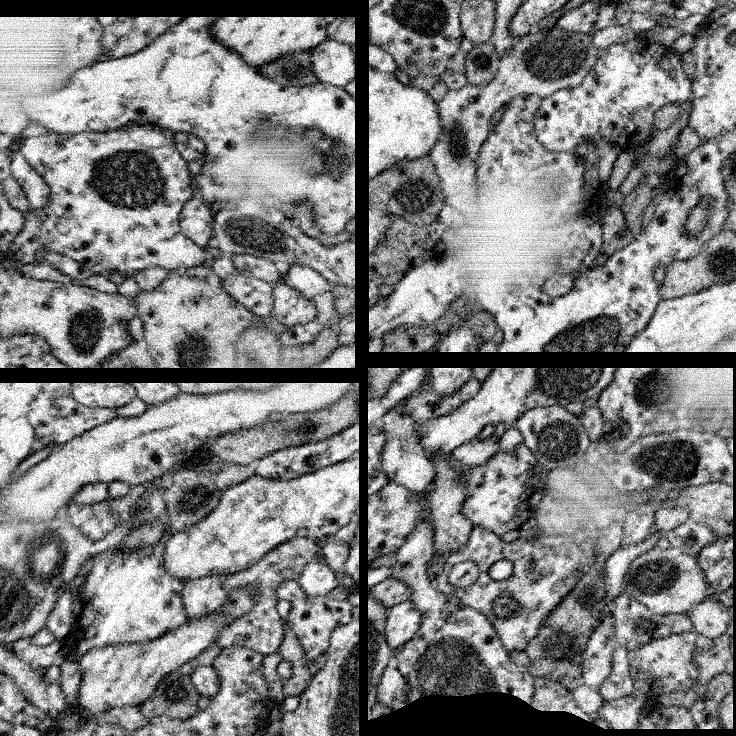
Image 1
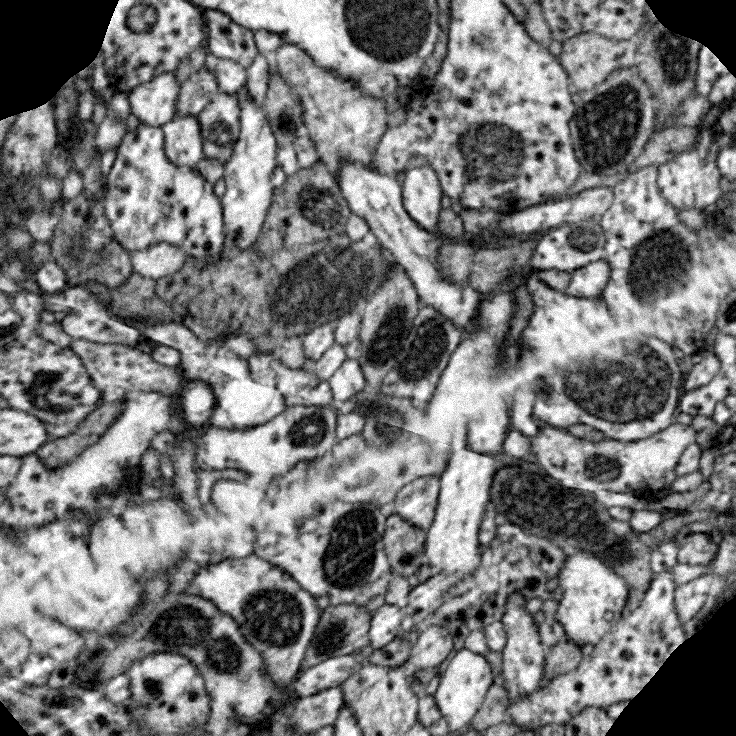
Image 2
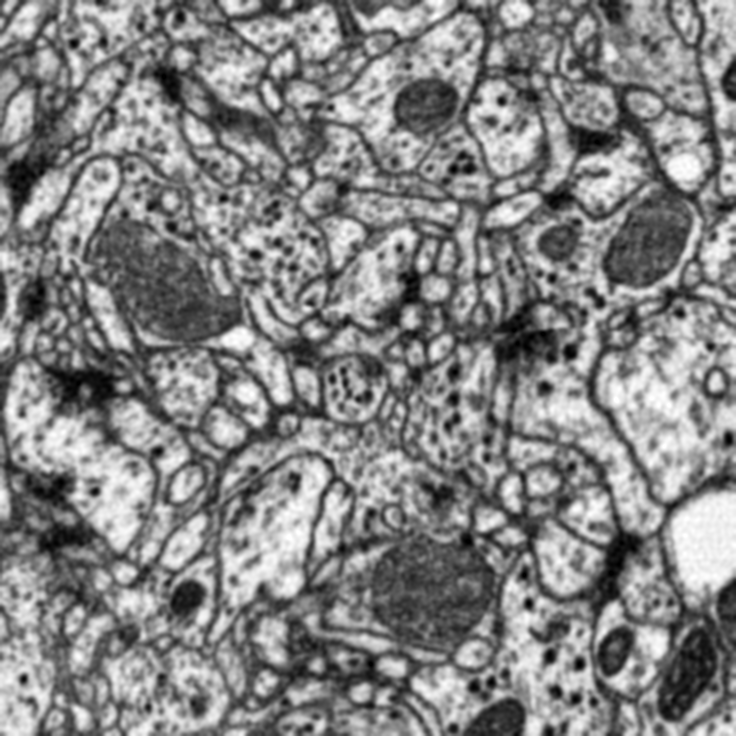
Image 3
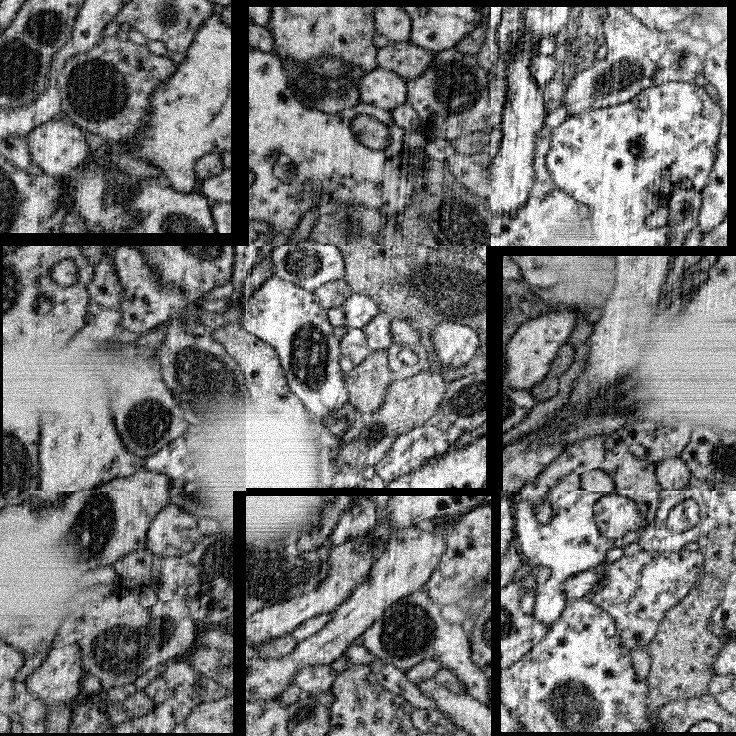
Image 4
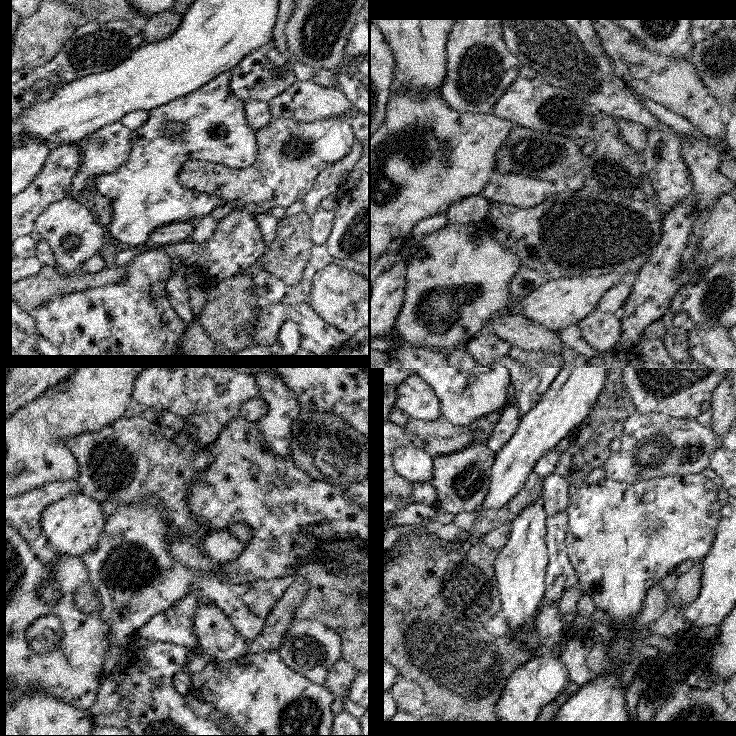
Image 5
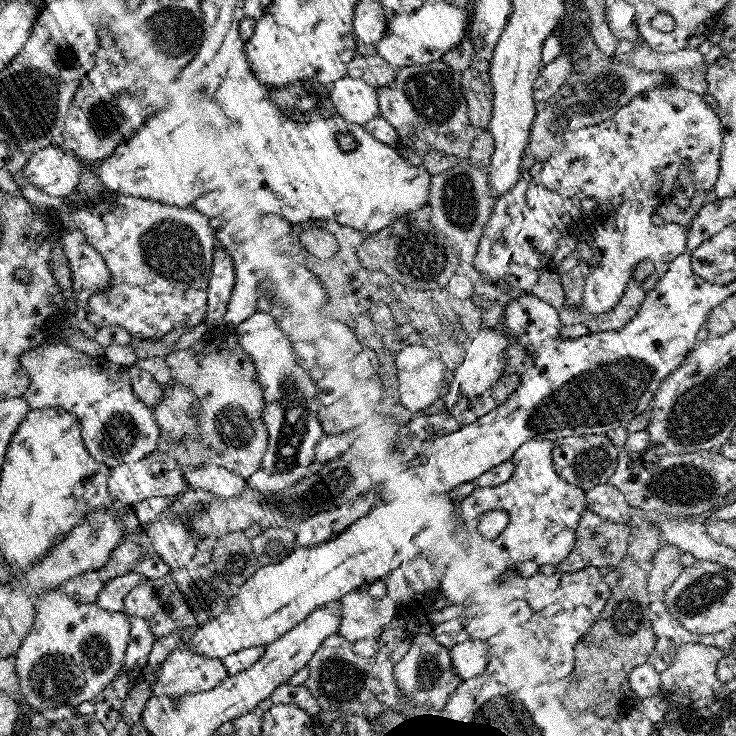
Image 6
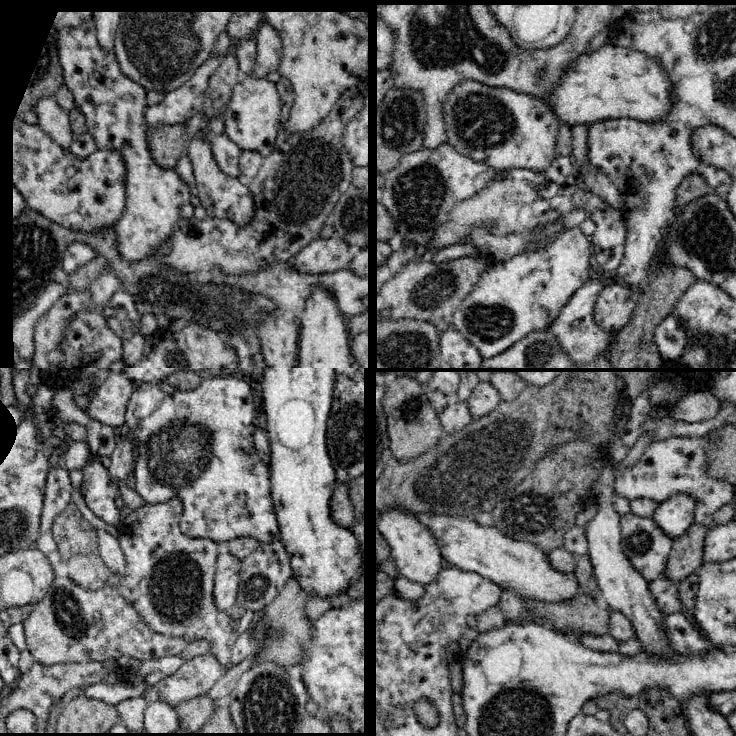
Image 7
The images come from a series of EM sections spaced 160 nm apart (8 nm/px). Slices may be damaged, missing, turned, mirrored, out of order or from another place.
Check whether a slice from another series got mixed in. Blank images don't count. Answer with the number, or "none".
3

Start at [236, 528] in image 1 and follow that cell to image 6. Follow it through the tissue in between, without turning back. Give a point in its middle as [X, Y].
[587, 386]

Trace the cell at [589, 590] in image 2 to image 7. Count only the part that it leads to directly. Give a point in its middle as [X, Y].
[113, 106]

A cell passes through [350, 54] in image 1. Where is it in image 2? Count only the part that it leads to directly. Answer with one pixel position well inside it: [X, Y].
[183, 140]

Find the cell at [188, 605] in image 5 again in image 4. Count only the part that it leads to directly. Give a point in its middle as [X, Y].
[225, 98]

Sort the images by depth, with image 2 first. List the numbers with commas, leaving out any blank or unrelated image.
2, 7, 5, 4, 6, 1

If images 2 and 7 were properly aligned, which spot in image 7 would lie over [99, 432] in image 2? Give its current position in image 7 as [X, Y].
[674, 233]

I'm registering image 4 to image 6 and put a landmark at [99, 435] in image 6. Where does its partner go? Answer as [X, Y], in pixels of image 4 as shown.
[131, 419]

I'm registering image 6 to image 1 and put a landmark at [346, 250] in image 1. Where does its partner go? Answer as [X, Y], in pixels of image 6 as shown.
[358, 287]

